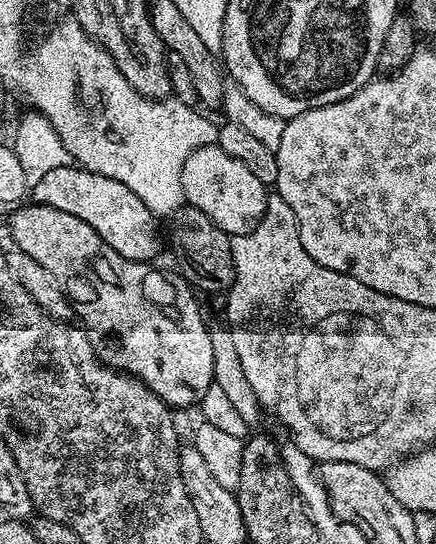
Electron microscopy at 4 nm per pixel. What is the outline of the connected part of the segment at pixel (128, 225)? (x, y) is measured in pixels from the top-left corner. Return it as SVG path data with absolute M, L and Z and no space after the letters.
M54 163L53 168L45 171L37 184L31 187L30 199L34 203L49 205L63 213L74 214L81 221L87 222L96 230L101 240L121 257L141 263L154 261L159 252L159 222L143 200L119 180L87 171L76 163L68 163Z

